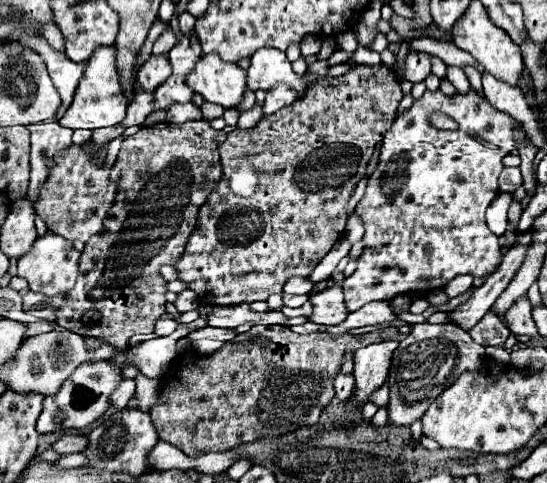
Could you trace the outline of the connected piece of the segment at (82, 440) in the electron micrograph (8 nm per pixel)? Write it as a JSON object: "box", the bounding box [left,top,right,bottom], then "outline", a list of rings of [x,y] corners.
{"box":[53,434,87,454],"outline":[[[65,434],[67,438],[59,438],[53,444],[53,450],[59,454],[73,454],[73,452],[83,452],[87,448],[87,438],[85,436],[75,436],[75,434]]]}

